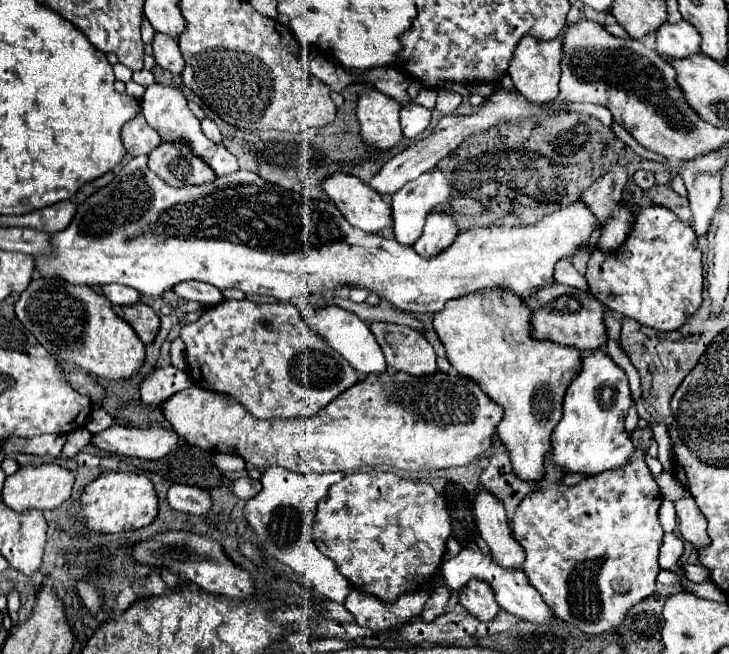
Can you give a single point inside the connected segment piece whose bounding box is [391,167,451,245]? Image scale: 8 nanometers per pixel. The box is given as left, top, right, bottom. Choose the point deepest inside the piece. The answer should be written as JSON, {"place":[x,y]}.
{"place":[411,203]}

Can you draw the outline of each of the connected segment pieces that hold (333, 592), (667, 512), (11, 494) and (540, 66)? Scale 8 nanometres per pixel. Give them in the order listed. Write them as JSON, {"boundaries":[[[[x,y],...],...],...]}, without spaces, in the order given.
{"boundaries":[[[[269,467],[263,471],[261,485],[263,489],[247,501],[245,517],[255,529],[261,545],[267,553],[271,553],[277,561],[289,565],[303,577],[307,577],[309,585],[315,587],[321,595],[331,601],[343,603],[345,597],[351,593],[351,583],[337,571],[333,561],[329,561],[317,547],[311,535],[311,523],[317,511],[317,503],[327,495],[333,483],[339,483],[345,475],[343,473],[293,473],[283,467]]],[[[663,501],[661,509],[659,509],[659,517],[661,517],[661,525],[665,531],[673,531],[677,525],[677,513],[675,513],[675,505],[671,501]]],[[[57,463],[25,465],[15,475],[5,479],[1,497],[15,511],[25,511],[25,509],[41,509],[43,511],[43,509],[59,507],[63,501],[67,501],[71,497],[73,483],[75,483],[73,471],[69,471],[69,469],[65,469],[65,467],[57,465]]],[[[523,37],[521,45],[517,45],[517,53],[513,53],[513,65],[509,67],[509,77],[513,79],[513,87],[533,103],[549,103],[559,93],[559,61],[561,61],[561,39],[553,41],[533,41],[533,37]]]]}

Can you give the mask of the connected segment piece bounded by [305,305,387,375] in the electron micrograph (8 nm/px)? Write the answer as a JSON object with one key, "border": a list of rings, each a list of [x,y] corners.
{"border":[[[327,305],[323,309],[317,309],[313,317],[305,319],[309,329],[315,331],[321,339],[327,341],[329,347],[333,347],[339,355],[343,355],[359,373],[381,373],[387,369],[387,363],[385,363],[385,357],[383,357],[383,351],[381,347],[377,345],[369,325],[365,321],[361,321],[355,313],[351,311],[345,311],[337,305]]]}

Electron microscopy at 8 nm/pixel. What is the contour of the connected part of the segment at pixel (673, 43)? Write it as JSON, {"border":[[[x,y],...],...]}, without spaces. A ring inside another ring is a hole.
{"border":[[[689,21],[663,23],[657,29],[657,53],[665,59],[683,59],[699,53],[701,35]]]}

